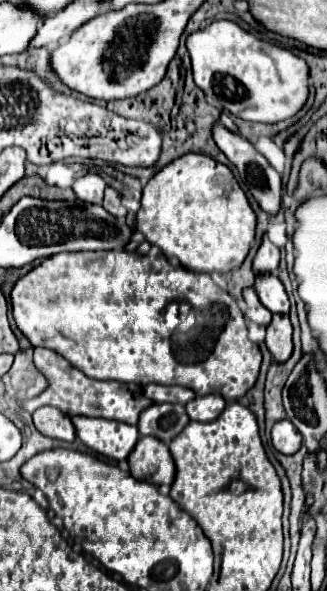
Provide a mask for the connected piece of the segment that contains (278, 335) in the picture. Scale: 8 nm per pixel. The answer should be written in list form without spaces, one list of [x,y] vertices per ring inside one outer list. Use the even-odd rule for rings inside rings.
[[[276,313],[266,327],[266,347],[274,361],[286,361],[292,355],[292,325],[288,315]]]

